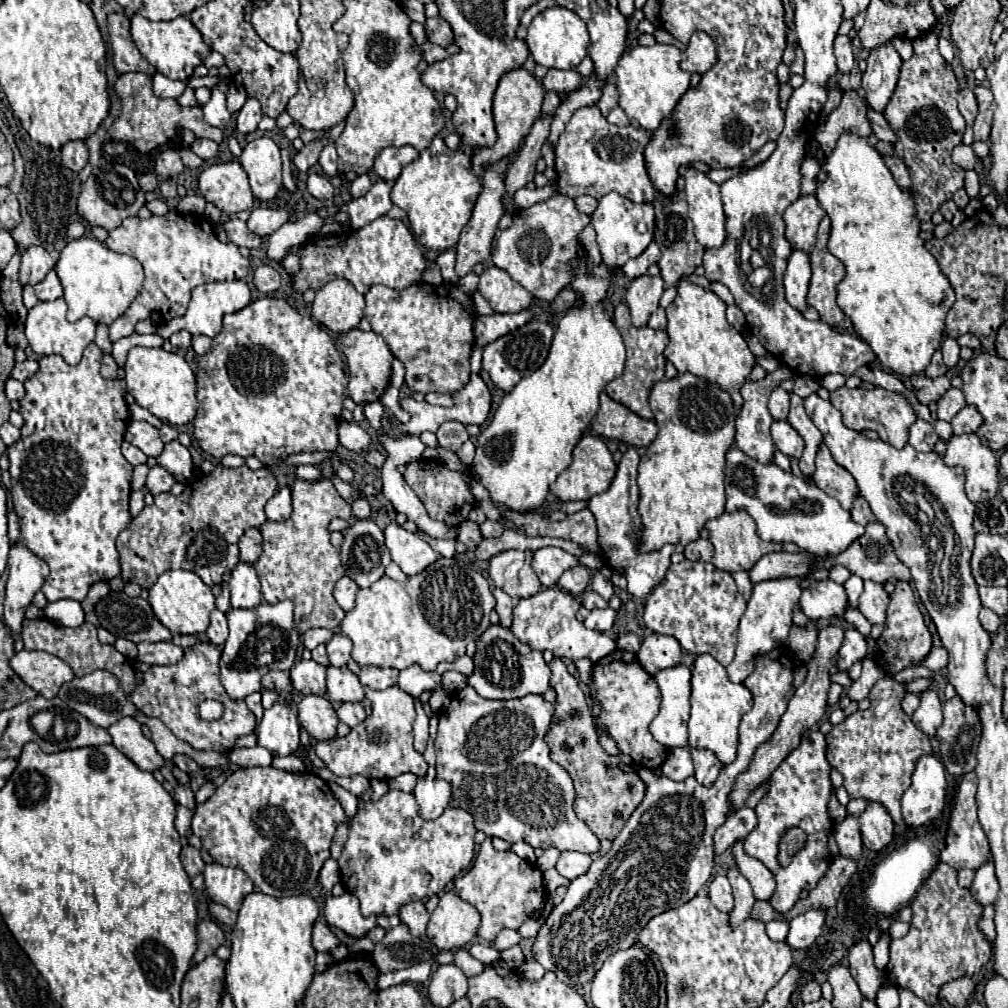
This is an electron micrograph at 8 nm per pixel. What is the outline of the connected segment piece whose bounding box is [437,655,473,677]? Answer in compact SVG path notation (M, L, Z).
M463 655L463 657L459 657L459 659L451 661L451 663L439 663L437 665L437 673L443 675L445 671L459 671L465 677L469 677L473 673L473 659L467 657L467 655Z

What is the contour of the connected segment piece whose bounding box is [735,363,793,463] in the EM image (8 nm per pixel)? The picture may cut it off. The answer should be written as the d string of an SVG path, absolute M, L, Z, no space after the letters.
M779 365L773 373L767 373L763 379L759 379L759 381L751 381L751 379L747 379L745 383L743 383L743 387L741 387L741 397L743 397L743 409L741 409L741 413L737 415L737 421L735 421L735 429L737 429L737 433L735 433L735 445L743 451L743 453L747 453L749 457L753 457L753 459L757 459L757 461L763 461L763 463L769 463L769 461L773 461L773 451L775 451L775 447L773 447L773 439L771 439L771 433L769 433L769 425L773 423L773 417L771 417L771 413L769 413L769 409L767 409L767 401L769 401L769 395L771 395L771 391L781 383L781 381L785 381L785 379L793 379L793 371L787 367L787 365Z

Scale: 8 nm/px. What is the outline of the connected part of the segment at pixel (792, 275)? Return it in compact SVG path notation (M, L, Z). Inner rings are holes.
M795 249L789 257L787 263L787 271L783 277L783 285L785 285L785 297L787 303L799 311L807 309L805 303L805 295L807 295L807 287L809 287L809 279L811 279L811 267L809 267L809 255L805 251Z

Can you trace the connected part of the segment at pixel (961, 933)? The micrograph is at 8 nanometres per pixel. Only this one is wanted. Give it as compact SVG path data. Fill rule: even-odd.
M939 863L917 891L911 907L911 929L905 937L891 941L891 959L885 975L891 983L911 989L927 1005L935 1005L939 999L937 993L945 983L959 977L973 977L991 959L993 947L987 935L979 929L983 905L977 905L969 889L957 885L957 871L953 867Z

